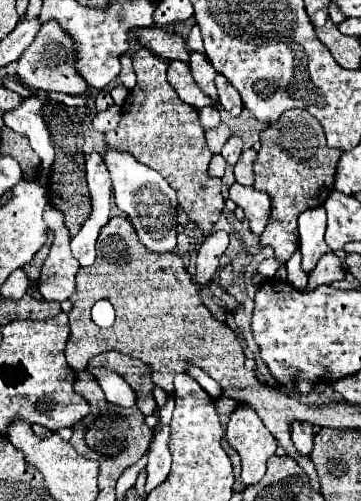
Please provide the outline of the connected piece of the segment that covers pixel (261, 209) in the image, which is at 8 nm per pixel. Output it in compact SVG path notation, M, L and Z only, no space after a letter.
M234 183L230 187L230 199L244 209L246 219L250 223L250 229L254 233L262 233L266 223L268 223L268 215L270 215L270 199L266 193L256 191L252 187L244 187L240 183Z

